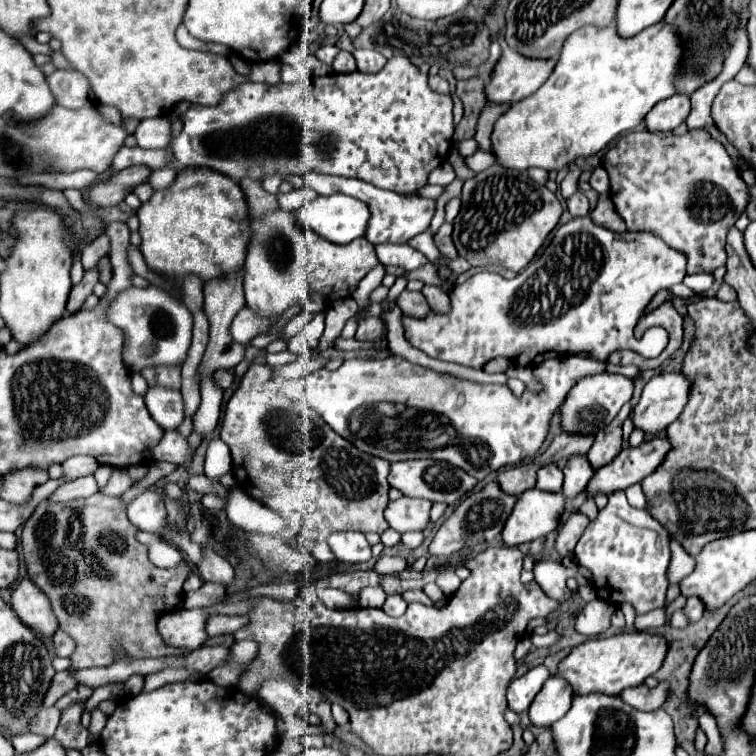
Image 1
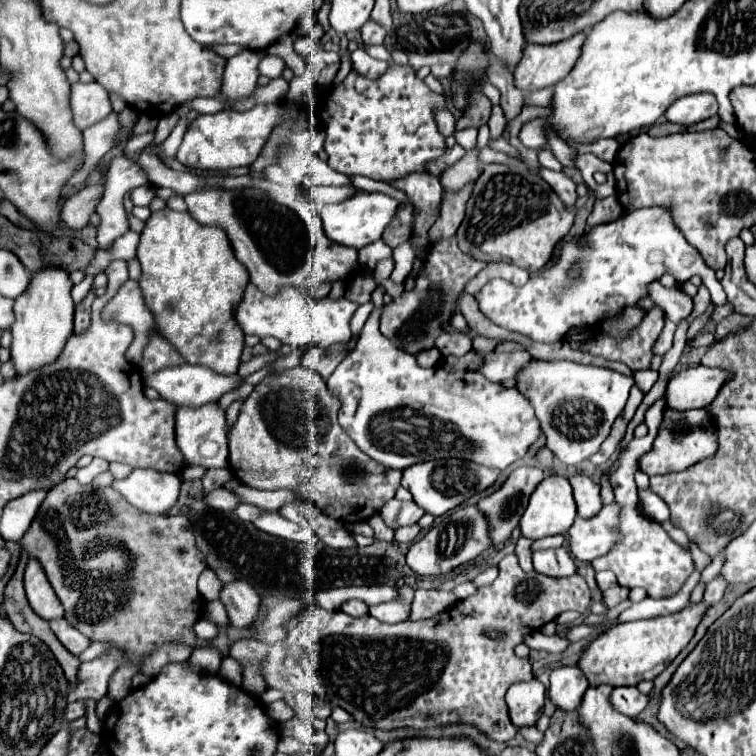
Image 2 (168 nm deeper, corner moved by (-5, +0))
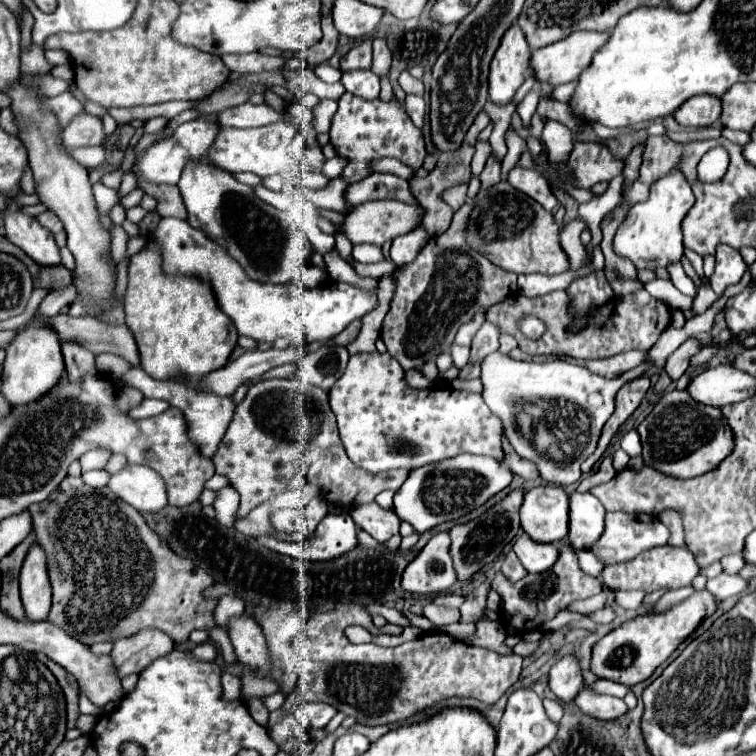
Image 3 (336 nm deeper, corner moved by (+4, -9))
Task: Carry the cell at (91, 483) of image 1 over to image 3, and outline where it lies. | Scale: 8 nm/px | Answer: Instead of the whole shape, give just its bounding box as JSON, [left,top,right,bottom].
[82,471,110,489]

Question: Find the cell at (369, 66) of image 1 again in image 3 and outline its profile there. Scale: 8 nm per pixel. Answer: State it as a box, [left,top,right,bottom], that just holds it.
[342,71,380,99]

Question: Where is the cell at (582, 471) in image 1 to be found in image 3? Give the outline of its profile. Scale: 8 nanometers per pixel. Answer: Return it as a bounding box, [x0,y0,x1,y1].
[570,493,606,549]

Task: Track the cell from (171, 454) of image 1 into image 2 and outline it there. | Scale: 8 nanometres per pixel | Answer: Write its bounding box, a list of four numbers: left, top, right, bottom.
[175,402,227,468]

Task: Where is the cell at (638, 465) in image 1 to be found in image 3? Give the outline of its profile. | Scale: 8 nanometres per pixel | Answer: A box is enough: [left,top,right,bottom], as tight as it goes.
[638,389,732,479]

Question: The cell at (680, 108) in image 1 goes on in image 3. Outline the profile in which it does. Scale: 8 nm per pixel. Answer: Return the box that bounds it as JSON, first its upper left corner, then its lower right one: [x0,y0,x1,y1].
[674,95,722,127]

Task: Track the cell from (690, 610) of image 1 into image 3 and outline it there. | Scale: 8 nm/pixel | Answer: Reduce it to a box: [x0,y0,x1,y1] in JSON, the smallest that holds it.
[706,573,746,601]

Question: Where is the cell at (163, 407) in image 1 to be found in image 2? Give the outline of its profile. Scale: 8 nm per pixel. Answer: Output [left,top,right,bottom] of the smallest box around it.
[145,364,243,406]

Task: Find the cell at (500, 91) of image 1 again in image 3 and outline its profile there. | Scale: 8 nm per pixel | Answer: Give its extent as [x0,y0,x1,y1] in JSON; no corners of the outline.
[530,31,608,87]

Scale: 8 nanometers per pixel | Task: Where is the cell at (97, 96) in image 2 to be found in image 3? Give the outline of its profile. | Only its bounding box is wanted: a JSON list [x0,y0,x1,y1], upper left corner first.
[64,111,106,149]

